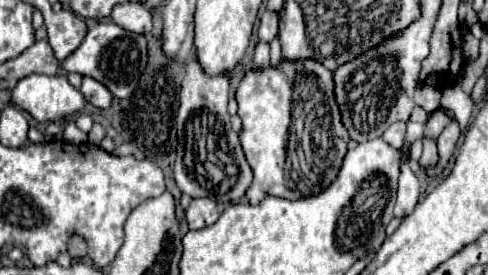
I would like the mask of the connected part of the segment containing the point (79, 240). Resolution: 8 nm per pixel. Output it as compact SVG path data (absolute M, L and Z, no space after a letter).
M71 235L71 237L69 237L67 251L69 251L69 255L71 255L73 259L85 259L85 257L87 257L87 245L85 245L83 237Z

